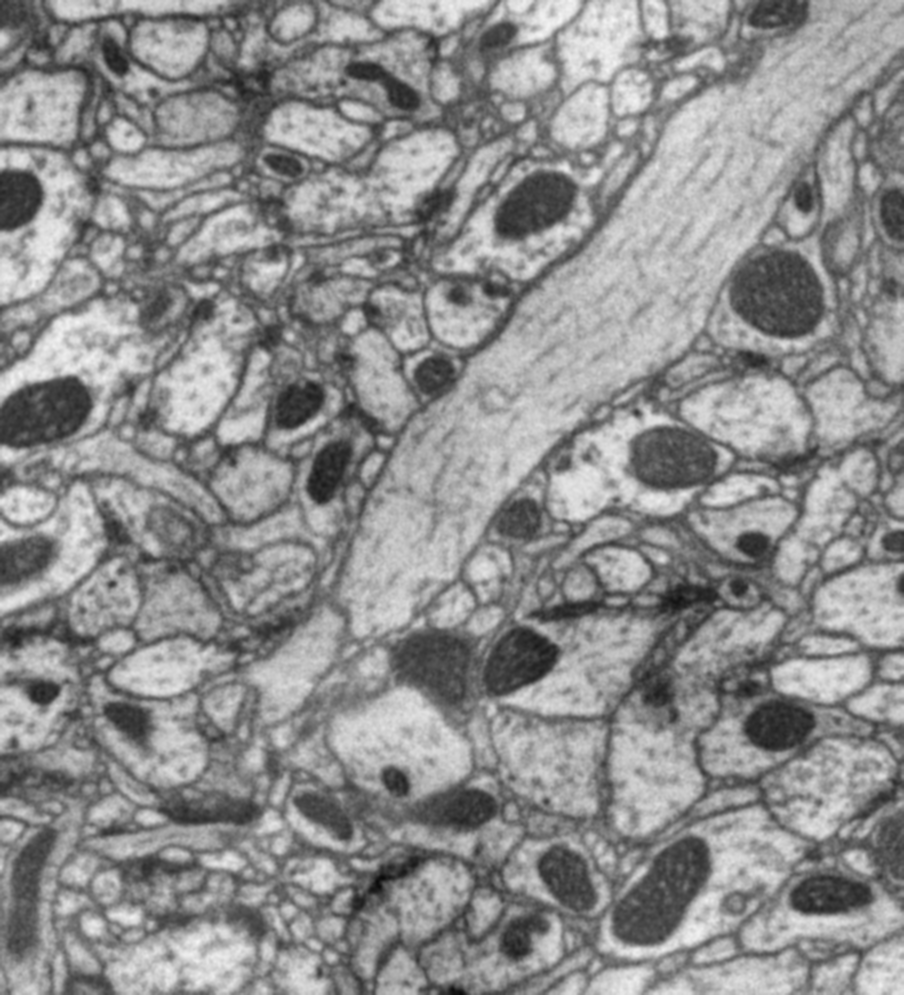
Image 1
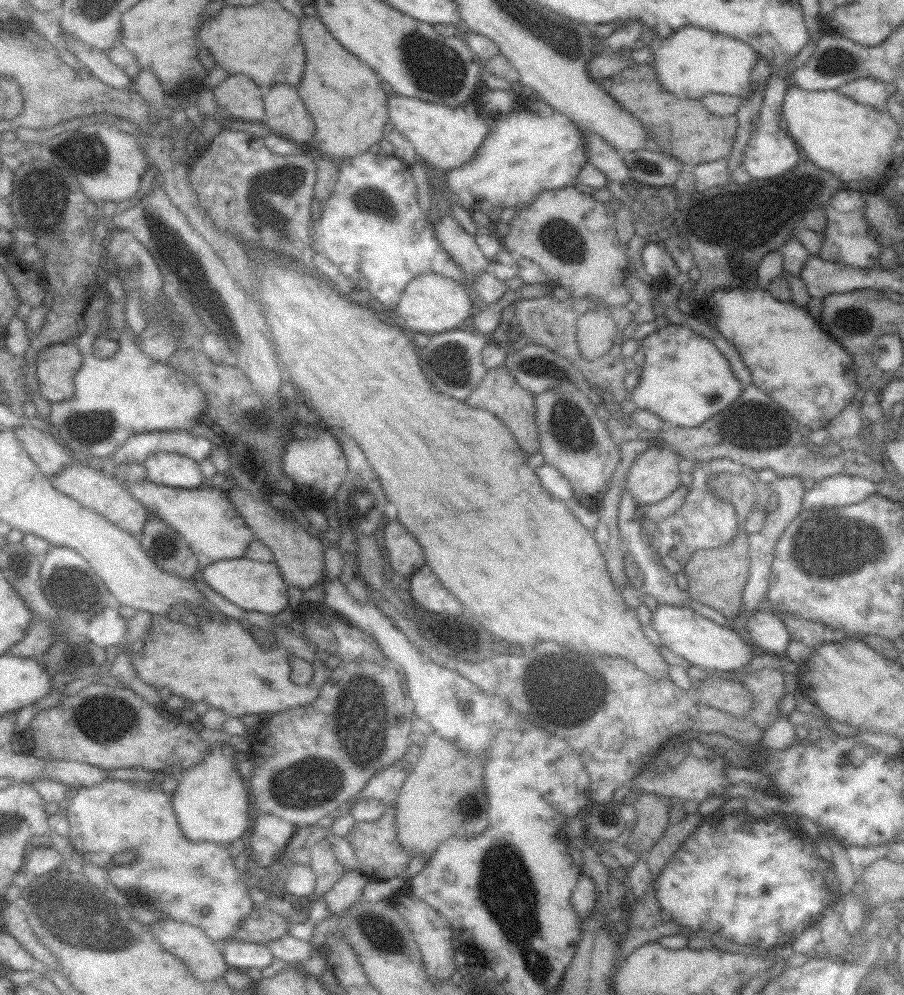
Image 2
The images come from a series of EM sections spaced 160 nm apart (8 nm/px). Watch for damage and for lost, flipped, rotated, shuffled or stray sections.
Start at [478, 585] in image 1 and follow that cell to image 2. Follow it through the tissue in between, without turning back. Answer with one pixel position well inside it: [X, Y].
[405, 555]

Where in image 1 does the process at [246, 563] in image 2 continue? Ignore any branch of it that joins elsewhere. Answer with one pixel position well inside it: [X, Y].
[621, 570]

